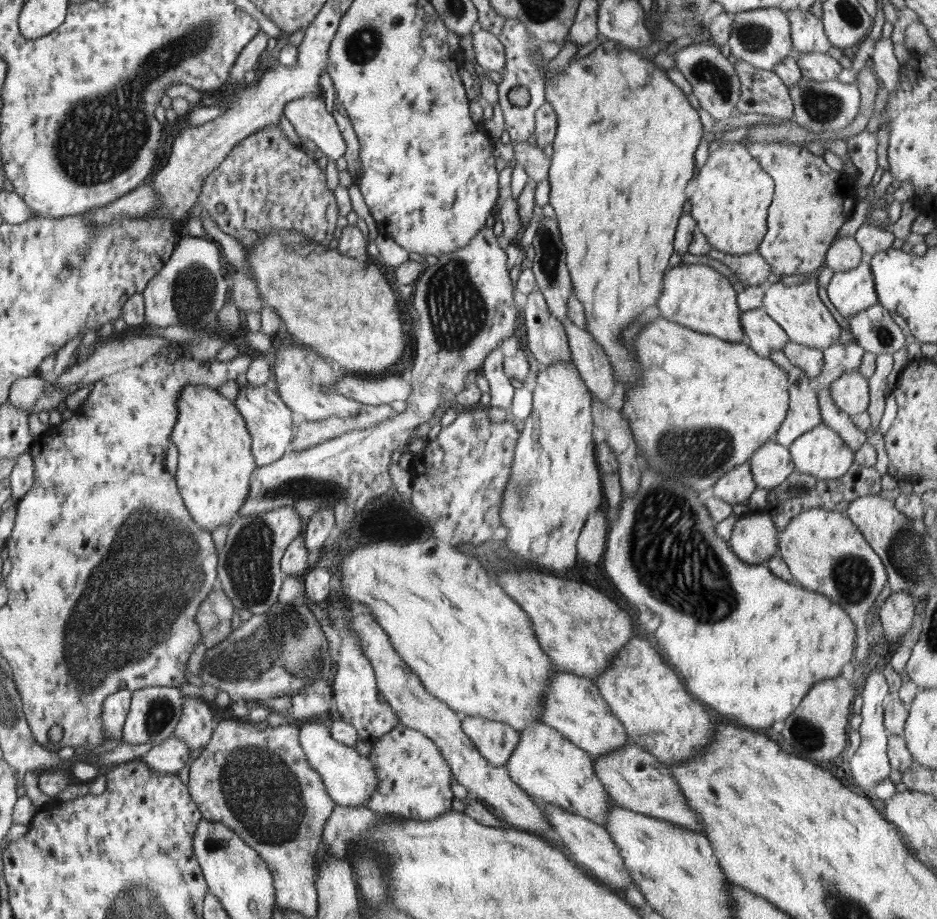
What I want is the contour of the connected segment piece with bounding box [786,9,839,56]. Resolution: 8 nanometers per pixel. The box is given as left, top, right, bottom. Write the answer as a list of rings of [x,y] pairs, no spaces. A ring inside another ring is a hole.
[[[798,9],[786,12],[790,22],[793,48],[798,53],[832,53],[839,55],[837,49],[831,46],[829,36],[824,32],[821,18],[817,18],[811,11]]]

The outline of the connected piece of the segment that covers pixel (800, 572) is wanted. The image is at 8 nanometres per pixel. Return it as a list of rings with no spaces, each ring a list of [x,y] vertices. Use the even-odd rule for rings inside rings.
[[[811,508],[792,517],[786,528],[778,534],[777,539],[779,540],[778,555],[788,565],[793,580],[808,590],[826,595],[833,603],[841,606],[854,621],[858,634],[866,636],[867,614],[886,586],[888,575],[881,558],[874,552],[850,517],[845,513],[830,511],[826,508]]]

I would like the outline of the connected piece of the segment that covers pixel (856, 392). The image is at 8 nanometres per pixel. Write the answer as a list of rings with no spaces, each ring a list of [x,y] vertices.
[[[859,370],[838,377],[829,388],[834,404],[846,414],[855,415],[867,410],[871,390],[869,380]]]

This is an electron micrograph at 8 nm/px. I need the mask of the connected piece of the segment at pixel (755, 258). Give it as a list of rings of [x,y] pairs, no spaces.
[[[712,249],[708,258],[717,260],[730,268],[730,272],[745,288],[762,285],[771,273],[770,264],[758,254],[758,251],[744,255],[730,255]]]

